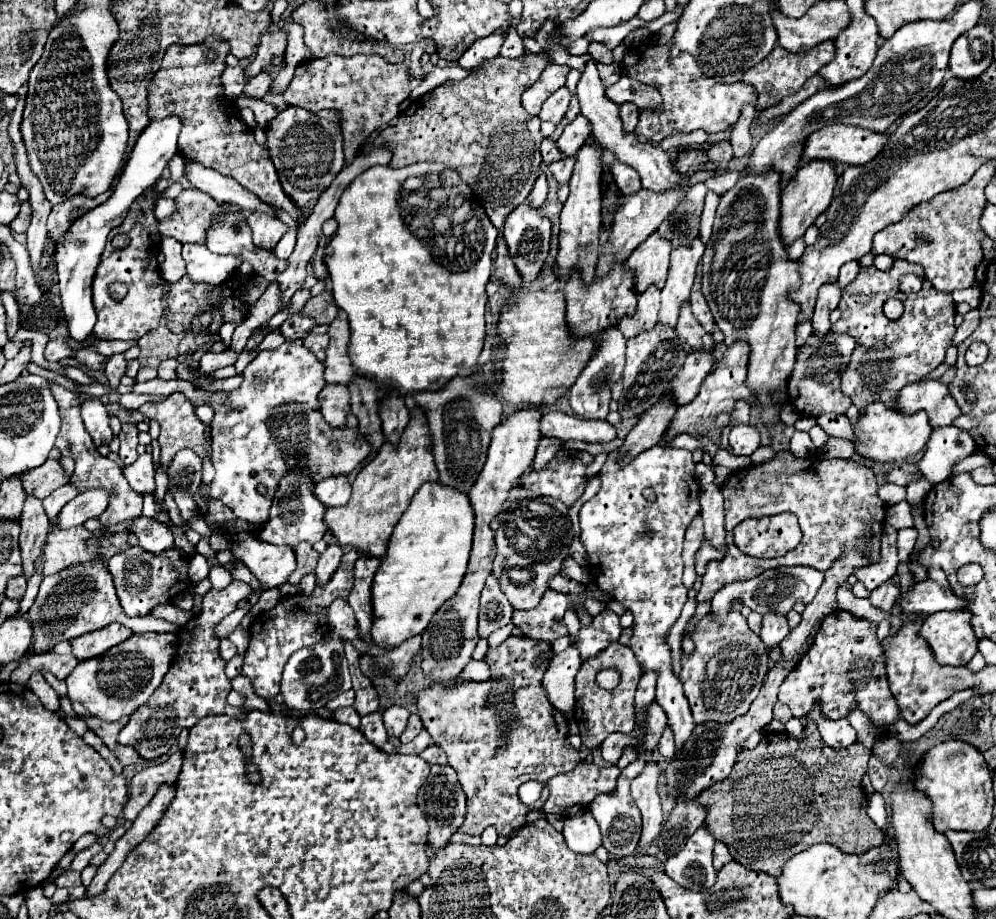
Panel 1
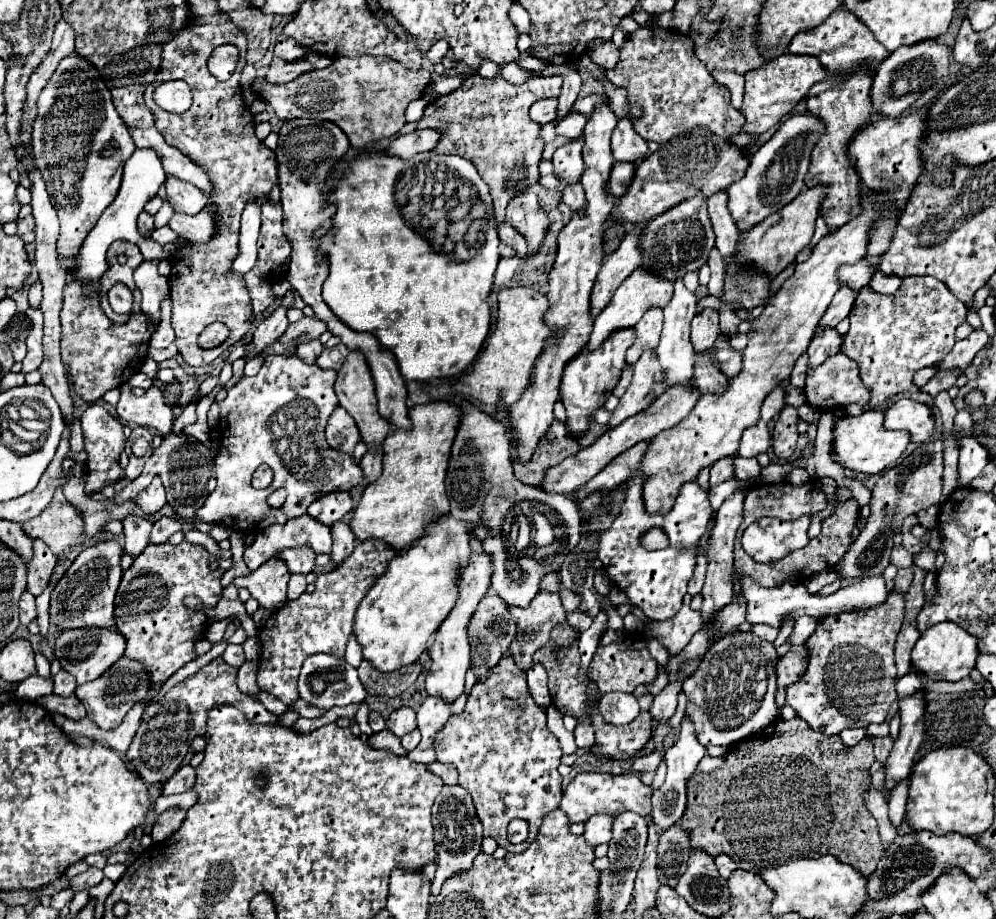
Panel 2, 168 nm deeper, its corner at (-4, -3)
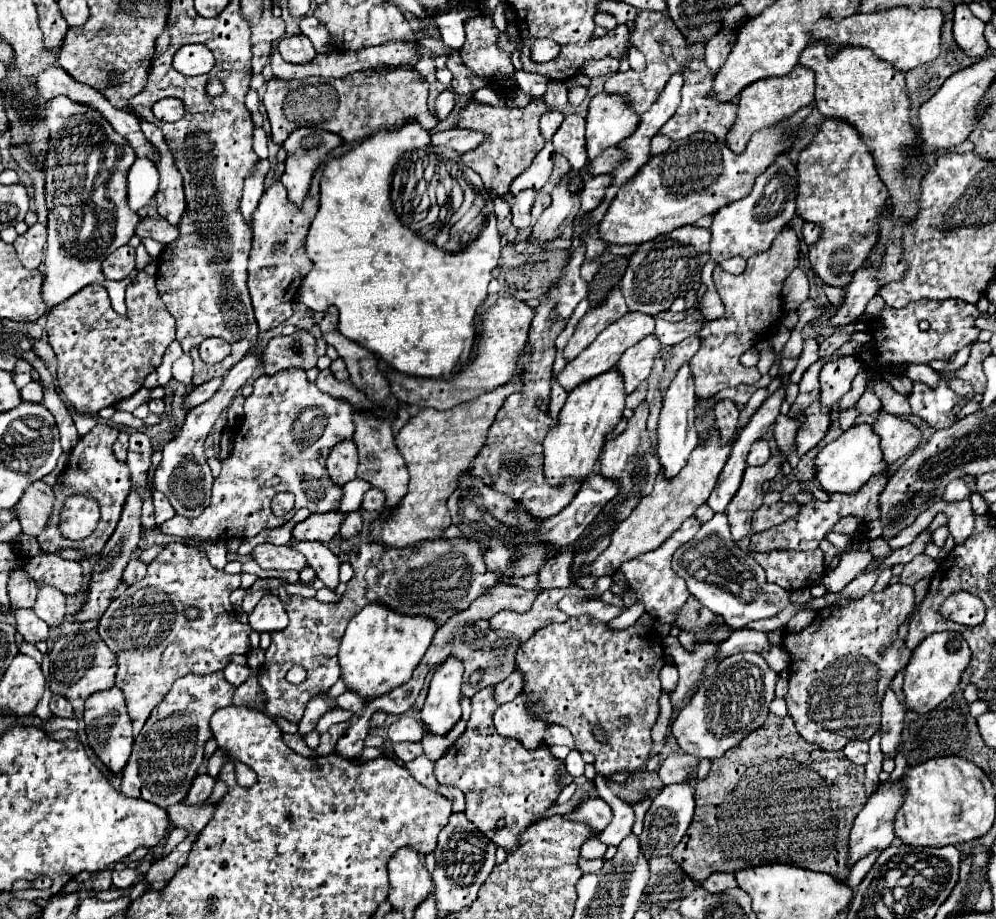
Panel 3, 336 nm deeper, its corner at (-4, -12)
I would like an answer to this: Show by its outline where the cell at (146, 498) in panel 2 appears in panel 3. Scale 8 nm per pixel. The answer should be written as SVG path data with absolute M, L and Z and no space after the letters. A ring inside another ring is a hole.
M161 491L153 493L153 505L155 505L155 523L163 525L169 517L175 515L175 509L169 505L167 497Z

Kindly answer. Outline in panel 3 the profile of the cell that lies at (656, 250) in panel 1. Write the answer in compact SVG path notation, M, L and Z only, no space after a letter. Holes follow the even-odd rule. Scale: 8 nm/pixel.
M629 311L629 313L625 313L623 317L619 317L617 321L613 321L609 327L605 327L605 329L595 337L595 341L593 341L587 349L583 349L583 351L581 351L573 361L569 361L567 367L559 373L557 379L559 379L561 387L563 387L565 391L571 391L571 389L577 387L581 381L587 381L587 379L593 377L593 375L599 375L599 373L609 371L609 369L619 361L621 353L623 353L627 347L631 347L631 345L635 345L637 341L641 341L641 337L653 333L655 321L657 321L655 315L645 315L645 313L637 313L637 311Z

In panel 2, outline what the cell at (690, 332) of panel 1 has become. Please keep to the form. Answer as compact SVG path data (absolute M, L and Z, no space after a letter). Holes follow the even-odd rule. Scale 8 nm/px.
M697 352L695 362L695 386L701 394L719 394L723 388L727 388L727 378L719 372L719 368L713 364L709 352Z

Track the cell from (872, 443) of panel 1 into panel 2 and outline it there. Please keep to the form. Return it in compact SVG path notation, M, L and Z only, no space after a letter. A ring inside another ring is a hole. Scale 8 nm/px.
M865 410L861 416L845 416L833 428L833 460L847 470L863 474L879 474L899 460L911 442L909 432L885 430L883 412Z

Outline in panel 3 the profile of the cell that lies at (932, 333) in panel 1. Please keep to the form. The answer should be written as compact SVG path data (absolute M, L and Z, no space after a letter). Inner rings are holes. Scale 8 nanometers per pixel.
M921 299L913 301L907 307L893 309L885 305L877 319L869 321L867 333L871 335L871 341L865 343L857 357L867 367L873 369L877 375L887 373L903 373L909 365L929 365L931 361L949 361L951 353L959 351L963 345L973 343L979 335L979 331L973 325L973 319L979 317L975 305L969 305L961 299L943 299L943 301L931 301Z

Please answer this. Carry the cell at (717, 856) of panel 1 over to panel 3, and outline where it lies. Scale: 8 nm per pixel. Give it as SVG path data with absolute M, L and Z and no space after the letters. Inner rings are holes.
M711 873L703 883L701 883L709 893L719 893L731 887L737 887L735 875L733 873Z

